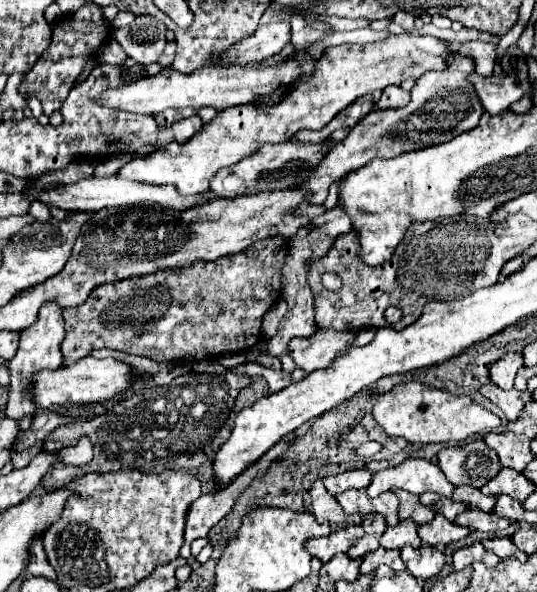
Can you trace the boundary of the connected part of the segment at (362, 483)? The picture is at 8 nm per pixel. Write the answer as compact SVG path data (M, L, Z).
M352 469L352 471L344 471L336 477L326 477L324 485L330 495L338 495L348 489L366 489L370 485L370 481L372 481L372 473L368 469Z

